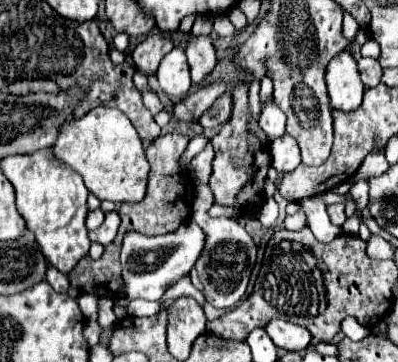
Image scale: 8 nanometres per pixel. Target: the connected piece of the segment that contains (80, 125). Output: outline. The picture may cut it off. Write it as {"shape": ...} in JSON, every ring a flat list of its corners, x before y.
{"shape":[[93,109,81,119,67,121,59,133,59,139,55,143,55,157,65,161,71,169,75,169,83,181,89,193,93,193,99,201,113,201,115,205,119,203,139,203,145,197,147,191,147,173,149,173,149,163,145,159,145,149,143,143,133,129,131,121,119,111,119,109]]}

